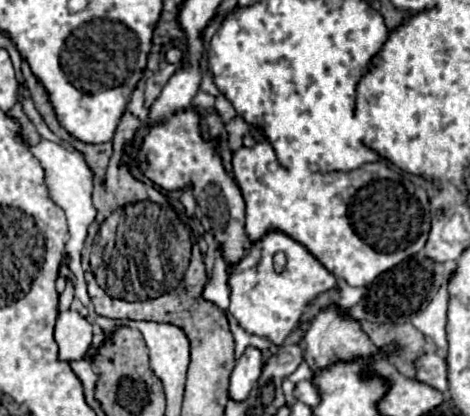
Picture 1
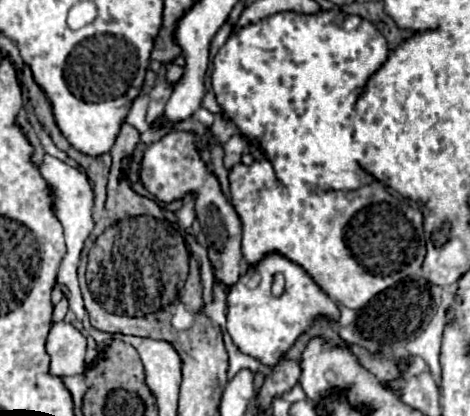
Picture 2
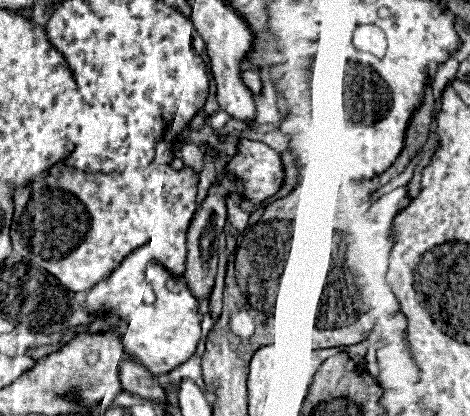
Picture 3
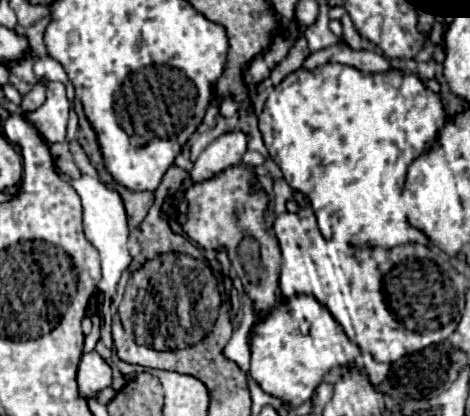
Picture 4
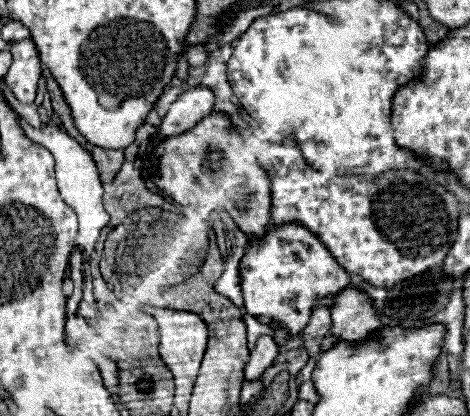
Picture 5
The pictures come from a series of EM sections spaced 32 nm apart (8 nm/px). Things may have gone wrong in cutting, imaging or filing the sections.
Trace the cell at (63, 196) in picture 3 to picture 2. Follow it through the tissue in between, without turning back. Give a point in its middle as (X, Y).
(355, 243)

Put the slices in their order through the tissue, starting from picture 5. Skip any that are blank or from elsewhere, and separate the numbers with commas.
5, 4, 1, 2, 3

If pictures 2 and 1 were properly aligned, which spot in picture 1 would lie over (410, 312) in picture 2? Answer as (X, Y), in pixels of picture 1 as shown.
(415, 290)

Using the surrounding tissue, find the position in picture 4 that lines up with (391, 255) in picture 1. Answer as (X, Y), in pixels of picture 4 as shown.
(418, 337)

